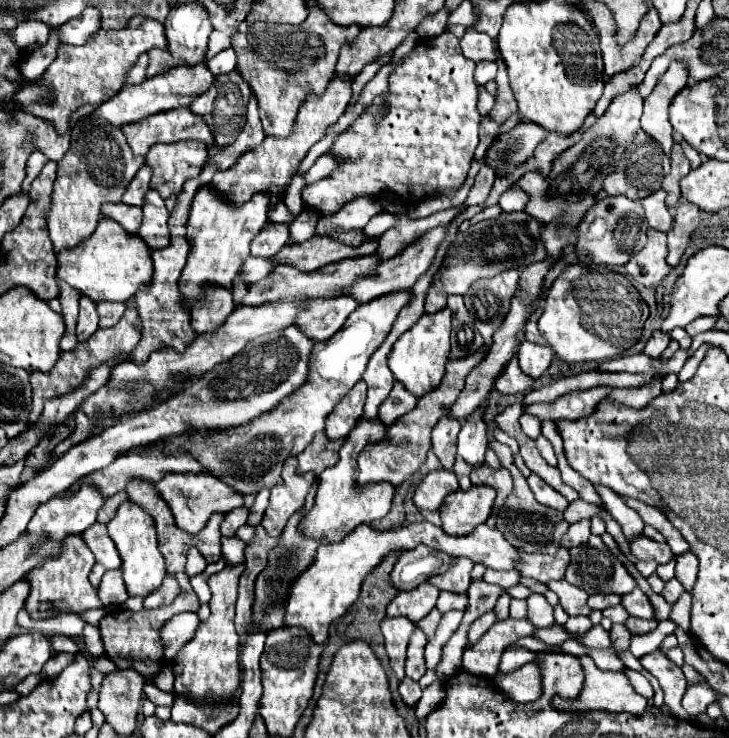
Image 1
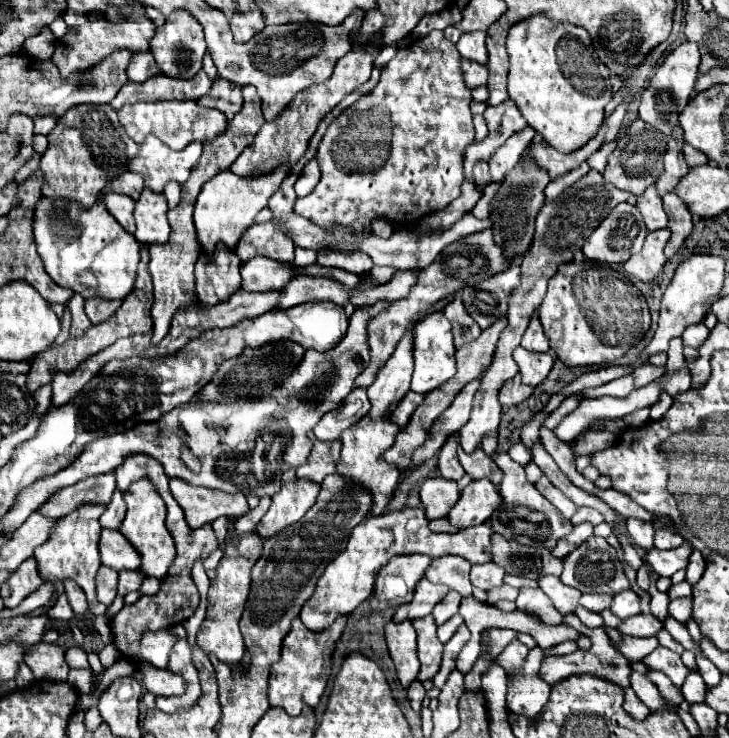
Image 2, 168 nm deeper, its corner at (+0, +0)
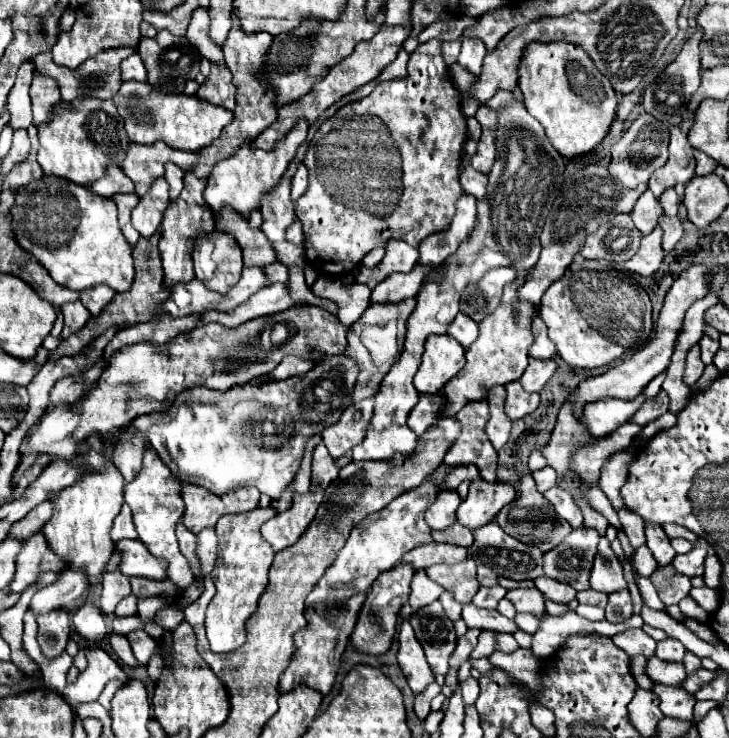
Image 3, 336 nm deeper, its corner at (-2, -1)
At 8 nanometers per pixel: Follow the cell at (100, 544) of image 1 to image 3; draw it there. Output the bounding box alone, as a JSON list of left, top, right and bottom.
[115,540,165,578]

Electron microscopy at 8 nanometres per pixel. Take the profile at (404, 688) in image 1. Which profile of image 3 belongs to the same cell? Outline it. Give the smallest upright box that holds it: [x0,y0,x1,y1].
[415,682,441,720]

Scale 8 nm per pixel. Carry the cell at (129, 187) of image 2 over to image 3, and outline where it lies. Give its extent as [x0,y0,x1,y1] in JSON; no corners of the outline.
[91,166,135,198]

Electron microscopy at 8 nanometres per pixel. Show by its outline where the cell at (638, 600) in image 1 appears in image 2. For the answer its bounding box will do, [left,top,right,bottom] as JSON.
[611,589,639,619]

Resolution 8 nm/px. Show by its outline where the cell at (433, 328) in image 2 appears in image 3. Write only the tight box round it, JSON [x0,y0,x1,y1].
[415,334,463,394]

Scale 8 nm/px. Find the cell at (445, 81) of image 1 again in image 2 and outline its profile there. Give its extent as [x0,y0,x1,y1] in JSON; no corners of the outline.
[295,35,475,251]

